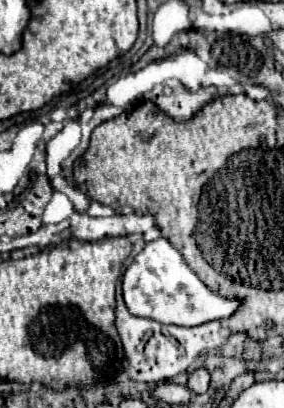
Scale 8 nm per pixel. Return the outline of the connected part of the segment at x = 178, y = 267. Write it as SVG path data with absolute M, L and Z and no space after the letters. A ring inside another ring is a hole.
M156 224L144 234L129 235L132 248L133 240L137 236L143 238L145 246L133 258L133 262L129 264L129 268L123 274L123 298L133 316L151 318L151 320L157 320L163 324L199 326L199 324L205 324L211 320L225 320L237 310L239 300L221 298L219 294L209 290L197 278L197 274L185 264L183 256L169 244L169 240L160 238L163 236Z

